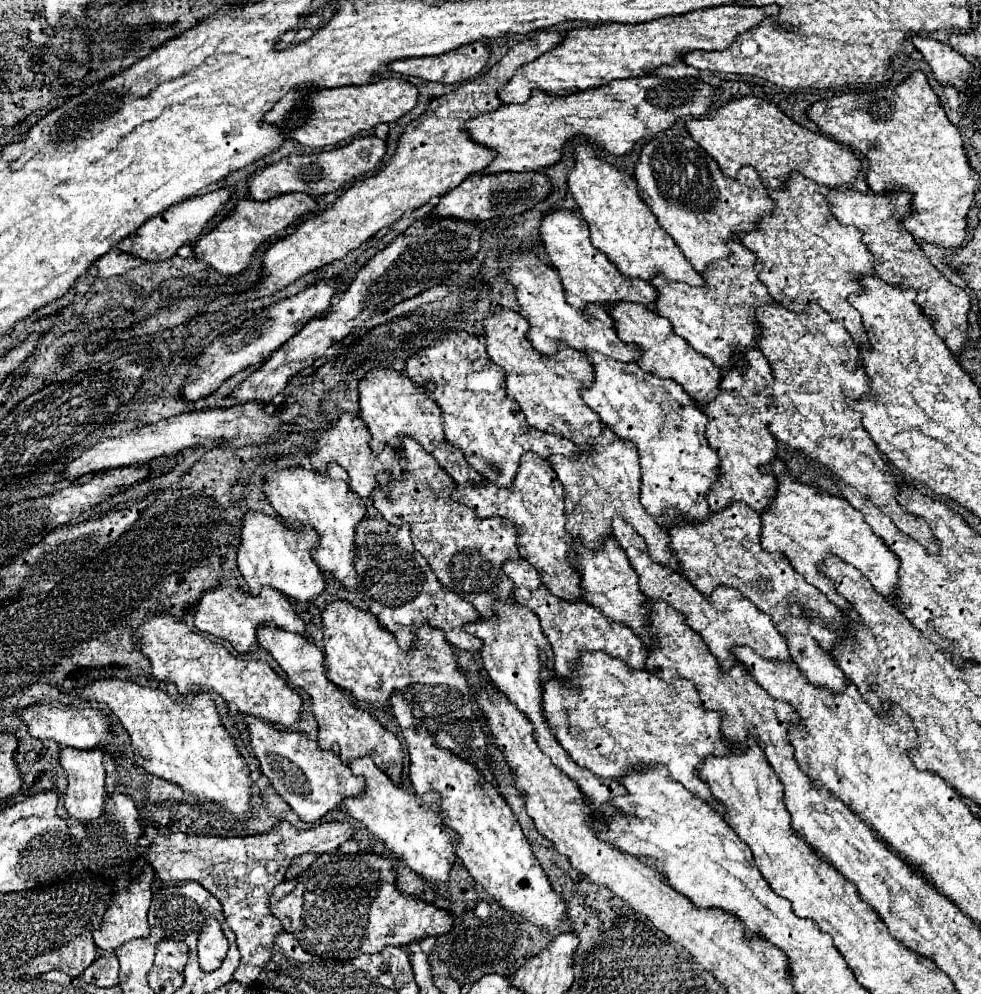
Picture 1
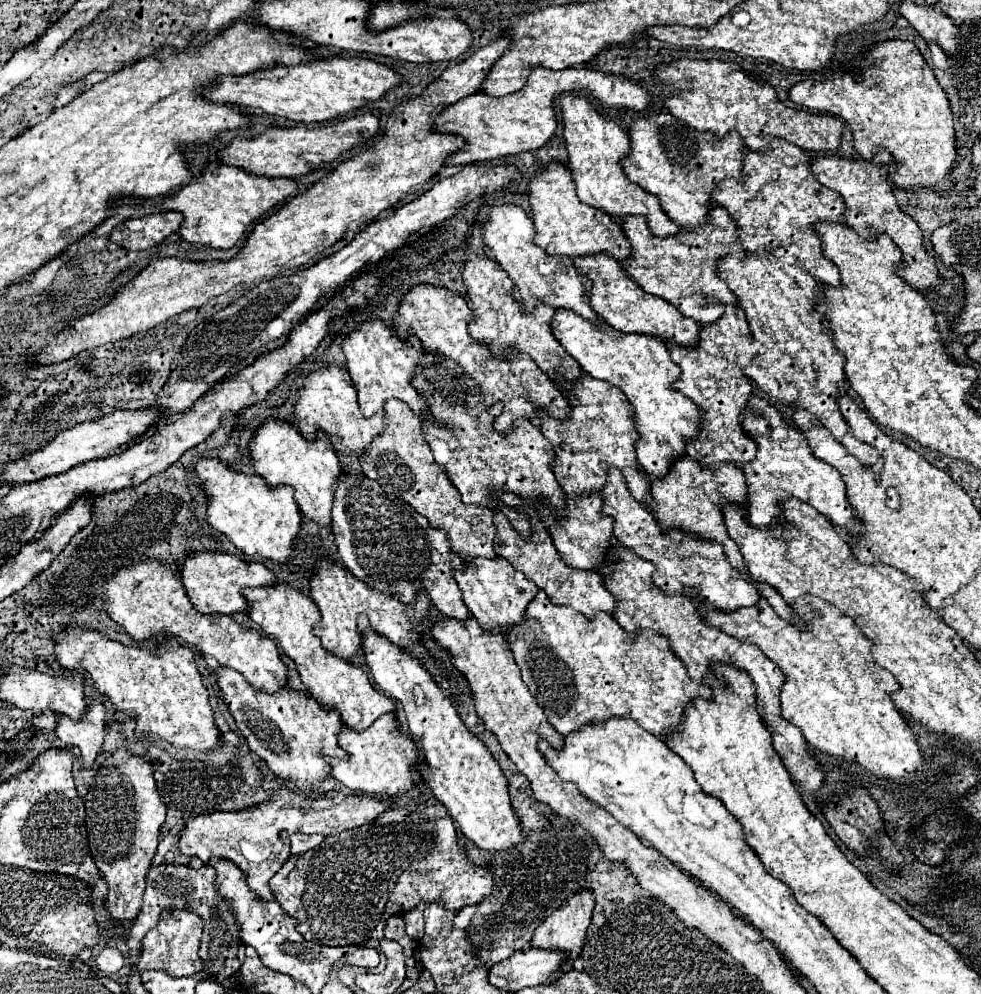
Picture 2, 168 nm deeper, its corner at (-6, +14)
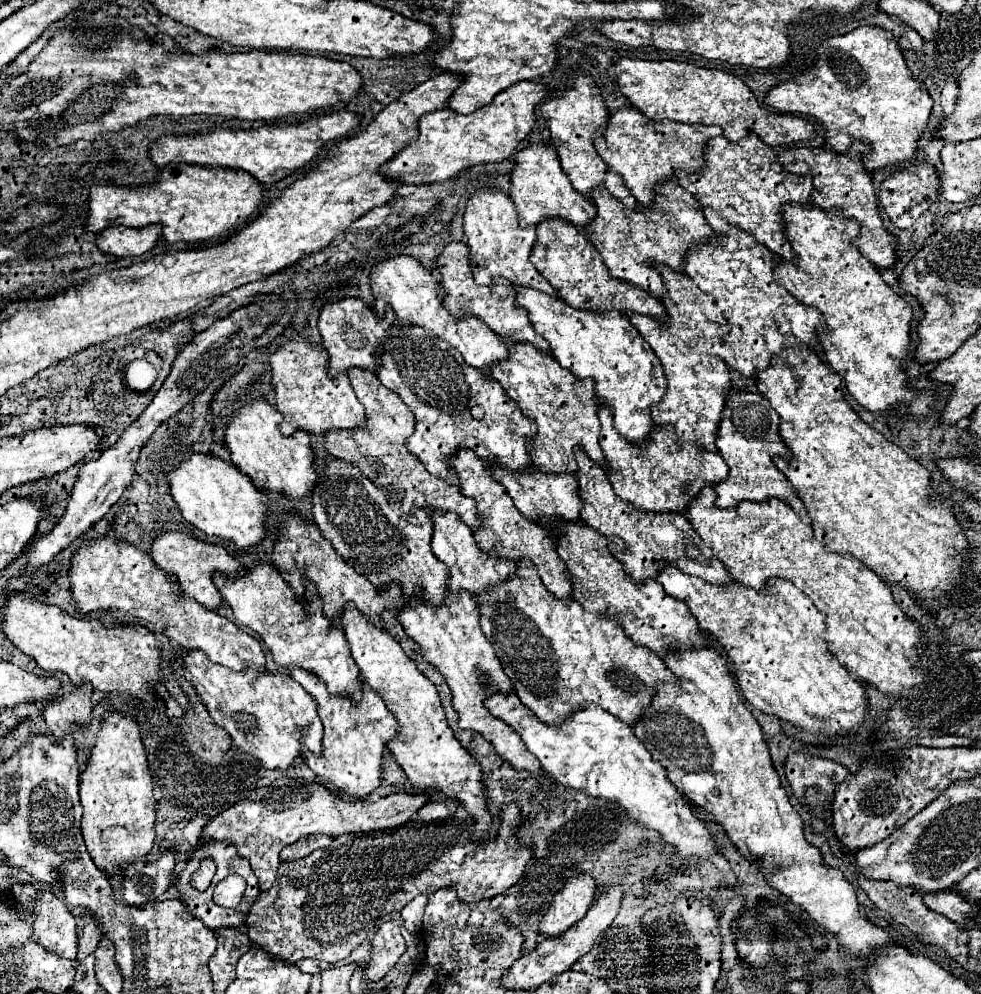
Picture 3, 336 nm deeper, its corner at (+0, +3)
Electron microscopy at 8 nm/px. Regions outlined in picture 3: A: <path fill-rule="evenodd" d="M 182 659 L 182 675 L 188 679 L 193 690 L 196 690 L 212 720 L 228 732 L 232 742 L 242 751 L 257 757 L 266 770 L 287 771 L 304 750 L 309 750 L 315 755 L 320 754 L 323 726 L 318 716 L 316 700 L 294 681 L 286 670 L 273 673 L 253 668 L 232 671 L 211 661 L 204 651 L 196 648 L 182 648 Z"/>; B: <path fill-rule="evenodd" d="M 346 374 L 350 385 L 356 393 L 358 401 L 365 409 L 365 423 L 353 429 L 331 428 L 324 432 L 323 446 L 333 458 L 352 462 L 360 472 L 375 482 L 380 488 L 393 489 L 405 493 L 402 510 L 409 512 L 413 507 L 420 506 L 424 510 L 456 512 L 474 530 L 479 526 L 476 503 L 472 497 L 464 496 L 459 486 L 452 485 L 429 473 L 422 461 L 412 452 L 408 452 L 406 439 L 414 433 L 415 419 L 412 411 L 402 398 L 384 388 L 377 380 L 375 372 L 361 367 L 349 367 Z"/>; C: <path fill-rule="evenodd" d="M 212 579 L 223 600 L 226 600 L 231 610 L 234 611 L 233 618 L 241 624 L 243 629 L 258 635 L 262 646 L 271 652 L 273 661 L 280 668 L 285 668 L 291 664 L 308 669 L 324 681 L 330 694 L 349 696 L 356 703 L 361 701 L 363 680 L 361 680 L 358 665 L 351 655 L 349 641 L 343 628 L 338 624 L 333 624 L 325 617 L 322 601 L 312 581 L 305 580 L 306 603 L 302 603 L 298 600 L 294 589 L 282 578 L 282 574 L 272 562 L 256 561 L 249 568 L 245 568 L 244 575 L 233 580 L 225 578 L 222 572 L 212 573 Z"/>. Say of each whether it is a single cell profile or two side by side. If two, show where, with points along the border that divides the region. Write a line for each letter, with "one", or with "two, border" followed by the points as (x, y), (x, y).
A: one
B: one
C: one

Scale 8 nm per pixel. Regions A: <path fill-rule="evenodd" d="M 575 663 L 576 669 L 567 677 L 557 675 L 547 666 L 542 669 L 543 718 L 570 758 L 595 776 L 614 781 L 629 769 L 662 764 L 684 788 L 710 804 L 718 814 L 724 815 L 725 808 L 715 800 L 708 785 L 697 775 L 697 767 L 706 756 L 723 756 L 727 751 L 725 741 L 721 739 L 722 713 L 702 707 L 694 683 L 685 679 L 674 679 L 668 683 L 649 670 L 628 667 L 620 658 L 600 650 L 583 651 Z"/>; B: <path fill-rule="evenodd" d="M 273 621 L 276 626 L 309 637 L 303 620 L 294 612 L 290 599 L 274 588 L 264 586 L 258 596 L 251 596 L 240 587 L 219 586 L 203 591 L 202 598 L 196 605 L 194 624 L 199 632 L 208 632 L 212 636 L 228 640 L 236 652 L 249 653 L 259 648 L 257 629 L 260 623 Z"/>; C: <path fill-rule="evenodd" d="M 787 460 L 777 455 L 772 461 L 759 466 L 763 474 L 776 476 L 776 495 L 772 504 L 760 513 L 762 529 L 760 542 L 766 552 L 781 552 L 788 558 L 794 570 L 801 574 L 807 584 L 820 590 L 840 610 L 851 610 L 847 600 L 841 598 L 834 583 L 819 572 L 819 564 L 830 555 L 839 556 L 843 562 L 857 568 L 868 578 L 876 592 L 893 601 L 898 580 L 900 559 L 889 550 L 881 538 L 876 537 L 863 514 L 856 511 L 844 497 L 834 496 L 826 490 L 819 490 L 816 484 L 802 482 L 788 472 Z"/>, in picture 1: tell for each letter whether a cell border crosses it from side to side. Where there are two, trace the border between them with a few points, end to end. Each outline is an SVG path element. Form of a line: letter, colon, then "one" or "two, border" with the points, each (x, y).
A: one
B: one
C: one

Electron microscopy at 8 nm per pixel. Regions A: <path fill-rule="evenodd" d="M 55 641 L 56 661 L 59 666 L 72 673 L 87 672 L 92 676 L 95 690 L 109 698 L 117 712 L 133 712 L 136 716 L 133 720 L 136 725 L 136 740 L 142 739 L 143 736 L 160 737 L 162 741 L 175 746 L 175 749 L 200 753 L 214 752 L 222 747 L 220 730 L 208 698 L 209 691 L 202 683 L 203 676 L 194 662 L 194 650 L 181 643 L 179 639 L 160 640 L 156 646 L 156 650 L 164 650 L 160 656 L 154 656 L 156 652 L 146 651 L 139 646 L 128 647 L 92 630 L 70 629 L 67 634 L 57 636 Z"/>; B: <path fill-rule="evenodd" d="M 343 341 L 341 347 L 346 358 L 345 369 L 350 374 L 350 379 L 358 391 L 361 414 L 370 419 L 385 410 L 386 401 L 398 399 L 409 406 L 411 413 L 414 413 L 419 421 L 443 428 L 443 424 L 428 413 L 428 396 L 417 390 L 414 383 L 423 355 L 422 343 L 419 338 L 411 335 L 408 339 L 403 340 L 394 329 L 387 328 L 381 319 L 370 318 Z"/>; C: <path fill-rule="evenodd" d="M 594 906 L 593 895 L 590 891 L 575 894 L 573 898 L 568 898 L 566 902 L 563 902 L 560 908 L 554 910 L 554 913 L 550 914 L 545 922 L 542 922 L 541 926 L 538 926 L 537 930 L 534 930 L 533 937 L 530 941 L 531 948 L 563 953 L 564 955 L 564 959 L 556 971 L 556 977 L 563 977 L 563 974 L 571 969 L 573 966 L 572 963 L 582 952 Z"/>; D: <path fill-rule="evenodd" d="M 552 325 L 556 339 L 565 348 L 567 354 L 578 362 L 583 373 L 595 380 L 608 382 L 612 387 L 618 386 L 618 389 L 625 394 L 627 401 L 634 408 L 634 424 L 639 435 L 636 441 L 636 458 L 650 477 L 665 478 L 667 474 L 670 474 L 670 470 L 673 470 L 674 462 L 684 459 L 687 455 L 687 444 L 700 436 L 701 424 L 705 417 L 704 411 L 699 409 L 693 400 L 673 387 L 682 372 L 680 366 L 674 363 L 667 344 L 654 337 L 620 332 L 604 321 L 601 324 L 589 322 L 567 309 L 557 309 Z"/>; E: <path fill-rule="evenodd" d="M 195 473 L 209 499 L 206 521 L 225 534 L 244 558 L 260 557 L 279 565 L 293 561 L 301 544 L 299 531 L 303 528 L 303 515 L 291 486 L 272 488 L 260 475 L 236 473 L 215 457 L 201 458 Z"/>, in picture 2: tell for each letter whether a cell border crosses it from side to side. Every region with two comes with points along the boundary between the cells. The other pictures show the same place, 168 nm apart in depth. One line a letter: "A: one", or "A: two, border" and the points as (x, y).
A: one
B: one
C: one
D: one
E: one

